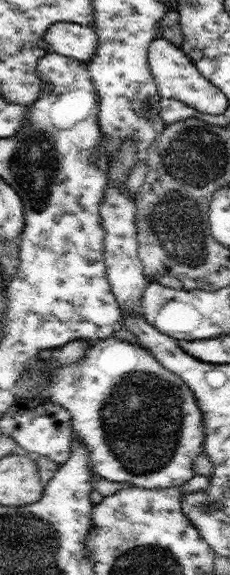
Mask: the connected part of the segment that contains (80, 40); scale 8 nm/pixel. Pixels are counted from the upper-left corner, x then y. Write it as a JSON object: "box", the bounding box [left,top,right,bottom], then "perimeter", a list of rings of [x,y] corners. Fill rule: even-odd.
{"box":[44,21,98,63],"perimeter":[[[57,21],[49,26],[44,39],[52,52],[83,63],[89,63],[97,53],[98,34],[82,24]]]}

